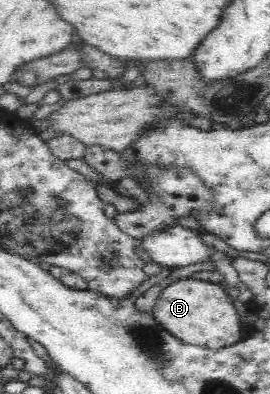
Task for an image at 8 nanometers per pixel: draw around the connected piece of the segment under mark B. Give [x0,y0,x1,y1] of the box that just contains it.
[152,277,241,349]

